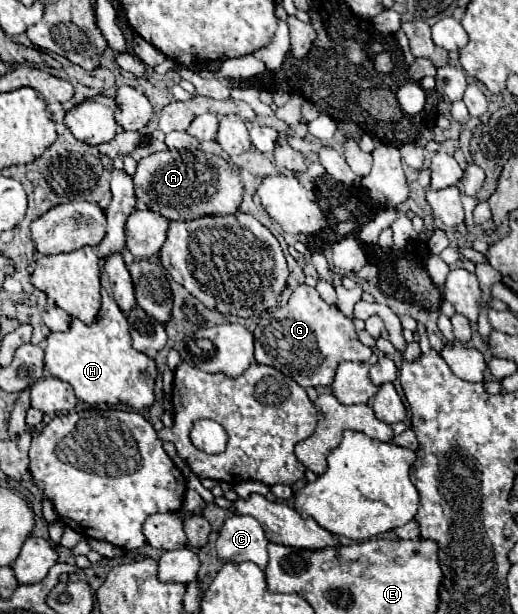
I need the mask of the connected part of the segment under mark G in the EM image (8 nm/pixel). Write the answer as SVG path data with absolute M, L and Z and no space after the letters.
M299 285L289 303L277 313L261 317L255 335L255 361L275 367L283 375L291 377L303 389L329 387L333 373L341 361L369 361L371 349L365 347L353 329L353 321L347 319L337 307L327 305L317 289Z

